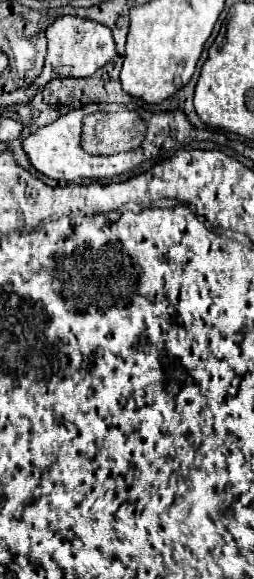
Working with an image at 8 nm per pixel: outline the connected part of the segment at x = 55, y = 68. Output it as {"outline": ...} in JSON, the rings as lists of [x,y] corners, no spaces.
{"outline":[[[75,16],[57,18],[47,28],[47,40],[49,40],[49,48],[47,48],[45,66],[43,66],[43,72],[39,74],[39,78],[35,80],[35,86],[39,90],[53,78],[65,78],[65,76],[85,78],[85,76],[91,76],[97,68],[103,68],[117,54],[111,30],[99,22],[85,20],[85,18],[75,18]]]}

